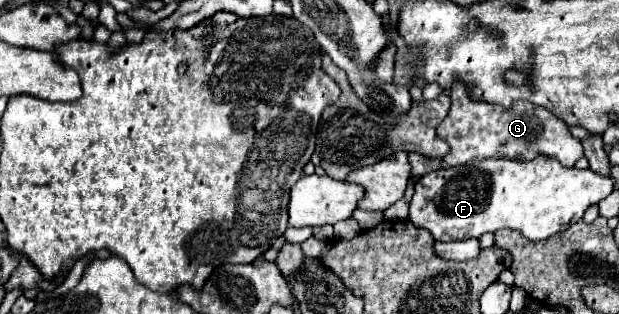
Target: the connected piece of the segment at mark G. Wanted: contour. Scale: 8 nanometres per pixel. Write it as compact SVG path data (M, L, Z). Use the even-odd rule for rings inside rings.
M460 82L452 86L450 98L452 98L450 112L438 126L438 136L450 144L450 152L444 156L442 168L454 168L470 160L484 158L510 158L528 162L536 156L556 158L564 168L572 168L584 156L582 142L570 134L564 122L560 124L558 118L542 106L530 102L512 102L508 108L504 108L498 104L474 102L468 98L466 86ZM484 120L488 122L484 124Z

